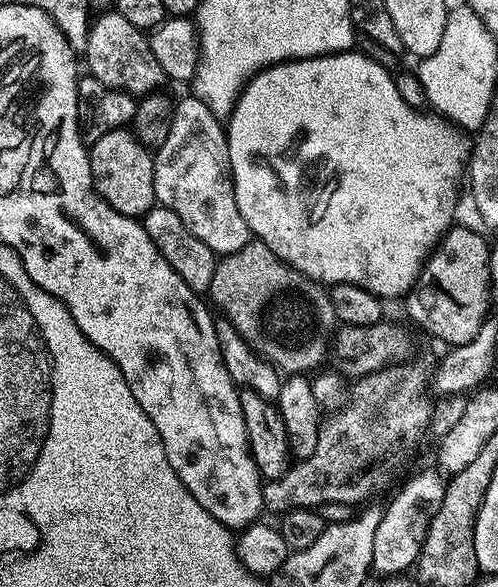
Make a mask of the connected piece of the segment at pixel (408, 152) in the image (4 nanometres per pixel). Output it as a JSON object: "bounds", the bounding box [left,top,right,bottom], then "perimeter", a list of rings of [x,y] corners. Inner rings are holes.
{"bounds":[226,50,470,298],"perimeter":[[[357,50],[335,52],[332,56],[312,56],[308,60],[285,60],[283,64],[271,64],[269,68],[264,68],[257,72],[241,89],[240,95],[236,99],[236,104],[232,107],[232,113],[226,118],[230,166],[232,167],[232,181],[234,182],[234,198],[238,202],[238,210],[241,212],[242,218],[246,218],[246,226],[249,233],[255,239],[261,240],[266,246],[270,246],[270,250],[274,250],[274,254],[278,254],[278,258],[282,258],[288,264],[291,264],[292,267],[299,270],[299,272],[309,276],[311,280],[318,280],[325,286],[353,284],[354,286],[362,286],[366,290],[373,292],[375,296],[381,298],[389,298],[388,296],[403,297],[412,288],[412,285],[416,283],[417,278],[420,276],[421,268],[424,267],[432,249],[439,243],[441,236],[449,228],[453,227],[454,220],[452,220],[452,215],[456,212],[456,191],[459,190],[460,184],[462,188],[462,177],[465,175],[470,155],[469,137],[461,129],[439,115],[431,114],[432,116],[427,116],[428,114],[427,111],[406,106],[406,102],[402,102],[402,97],[398,95],[398,86],[396,85],[393,73],[386,71],[378,62],[372,61],[371,58],[364,56],[363,53]]]}

